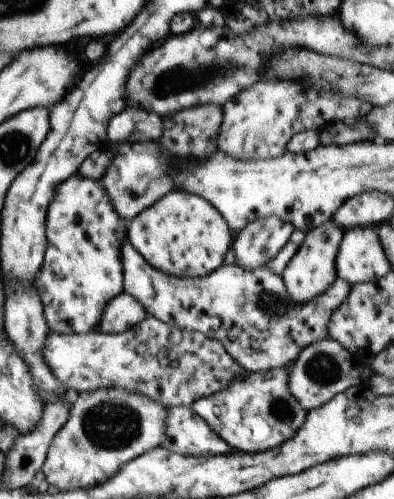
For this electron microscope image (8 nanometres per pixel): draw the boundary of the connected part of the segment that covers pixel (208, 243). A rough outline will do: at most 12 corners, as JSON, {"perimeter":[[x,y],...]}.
{"perimeter":[[173,191],[127,239],[171,276],[215,272],[234,232],[202,196]]}

